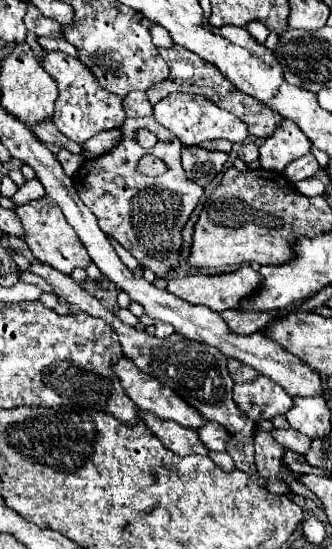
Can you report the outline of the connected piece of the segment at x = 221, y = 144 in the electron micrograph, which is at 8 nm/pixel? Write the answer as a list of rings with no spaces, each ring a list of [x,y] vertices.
[[[218,139],[213,141],[206,141],[204,143],[201,143],[200,145],[190,145],[188,149],[192,149],[192,147],[201,147],[206,148],[209,150],[216,150],[216,151],[222,151],[226,153],[230,153],[232,143],[225,139]]]

